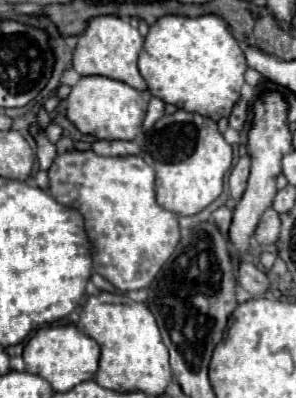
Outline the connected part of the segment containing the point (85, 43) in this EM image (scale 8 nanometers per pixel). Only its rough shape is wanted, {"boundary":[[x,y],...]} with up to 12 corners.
{"boundary":[[97,16],[73,52],[81,76],[137,90],[141,34],[119,16]]}

